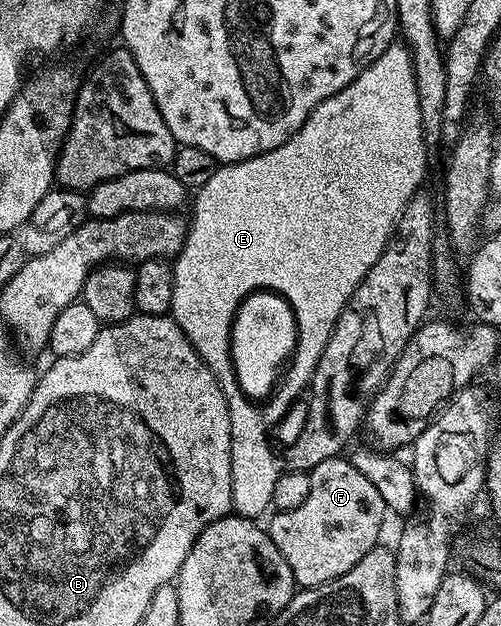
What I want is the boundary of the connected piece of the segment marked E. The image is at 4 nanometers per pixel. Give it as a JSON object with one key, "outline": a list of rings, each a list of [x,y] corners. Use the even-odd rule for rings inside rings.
{"outline":[[[395,41],[388,49],[384,49],[384,53],[380,53],[380,57],[376,61],[372,61],[359,73],[356,81],[352,81],[347,87],[340,89],[340,93],[328,97],[328,101],[316,105],[316,109],[306,118],[304,125],[300,125],[300,129],[296,133],[292,133],[292,137],[288,137],[288,141],[284,141],[284,145],[239,163],[221,164],[218,171],[212,173],[208,185],[197,188],[195,195],[198,196],[195,199],[193,196],[192,199],[194,223],[192,219],[182,250],[178,252],[172,263],[174,284],[172,285],[170,315],[176,321],[176,325],[180,325],[184,337],[188,337],[188,341],[194,346],[198,356],[208,365],[208,369],[212,369],[212,377],[216,377],[216,381],[222,386],[222,392],[228,401],[228,413],[232,425],[232,497],[230,505],[233,514],[240,515],[244,519],[257,520],[258,515],[264,514],[263,516],[265,516],[271,510],[272,492],[276,489],[276,481],[280,474],[280,459],[274,456],[274,451],[270,448],[271,440],[263,436],[264,421],[266,418],[279,416],[279,412],[289,412],[294,398],[301,391],[303,394],[307,390],[310,379],[314,376],[316,365],[320,361],[320,353],[324,353],[324,345],[328,341],[340,313],[346,308],[346,302],[350,300],[352,293],[360,285],[360,281],[364,281],[368,269],[372,269],[372,265],[376,265],[380,253],[384,253],[384,245],[390,240],[390,235],[394,231],[394,226],[404,205],[408,205],[408,201],[414,198],[416,192],[421,188],[418,186],[421,185],[422,178],[426,175],[426,154],[428,154],[428,148],[426,142],[422,140],[420,103],[416,97],[416,77],[412,69],[410,51],[401,42]],[[258,283],[270,283],[270,287],[282,287],[282,291],[286,291],[286,295],[290,295],[290,299],[294,299],[294,307],[298,307],[298,320],[302,322],[302,351],[298,351],[298,363],[294,363],[292,370],[287,373],[286,387],[282,387],[281,394],[277,395],[265,414],[251,409],[244,402],[242,395],[234,387],[234,375],[230,375],[230,362],[226,360],[226,326],[230,324],[230,311],[234,311],[234,303],[238,303],[238,295],[242,295],[242,291],[250,291],[250,287],[258,287]]]}

